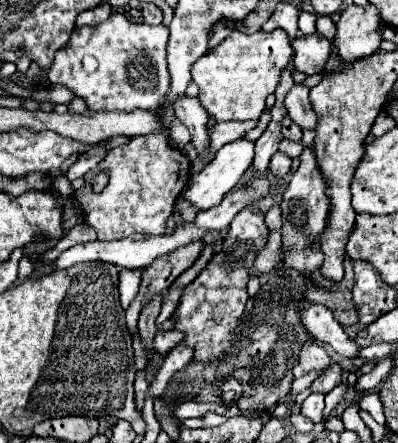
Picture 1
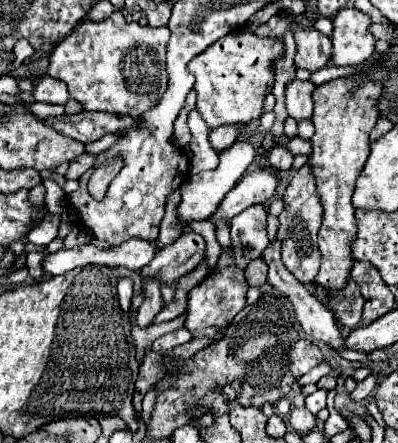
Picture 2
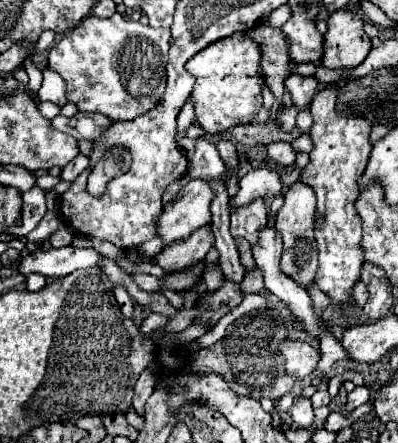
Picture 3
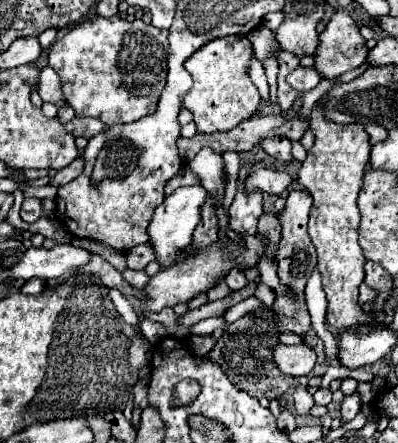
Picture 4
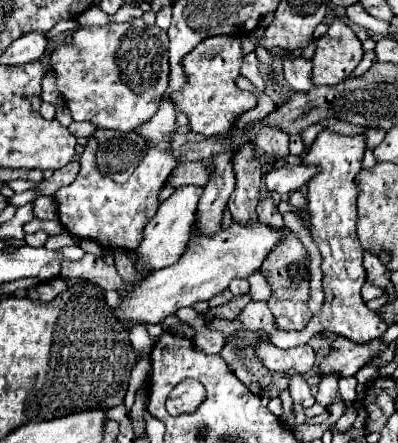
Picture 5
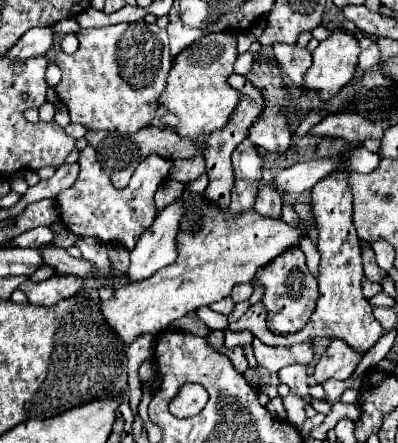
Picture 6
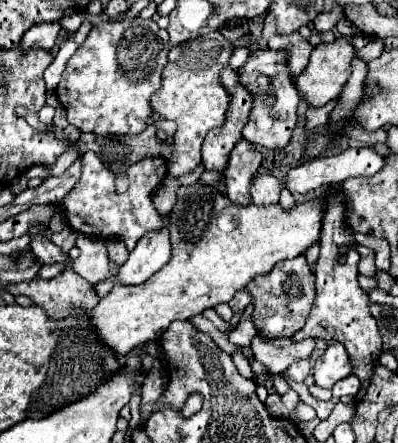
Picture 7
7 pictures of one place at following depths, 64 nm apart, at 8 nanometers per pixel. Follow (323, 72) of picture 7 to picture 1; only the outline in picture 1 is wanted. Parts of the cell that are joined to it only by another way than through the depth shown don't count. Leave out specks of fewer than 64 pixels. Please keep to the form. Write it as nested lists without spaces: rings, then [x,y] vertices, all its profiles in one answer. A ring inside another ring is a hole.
[[[346,6],[340,12],[340,20],[336,22],[334,46],[342,62],[352,64],[364,56],[370,56],[378,50],[382,38],[378,32],[382,18],[376,6]]]

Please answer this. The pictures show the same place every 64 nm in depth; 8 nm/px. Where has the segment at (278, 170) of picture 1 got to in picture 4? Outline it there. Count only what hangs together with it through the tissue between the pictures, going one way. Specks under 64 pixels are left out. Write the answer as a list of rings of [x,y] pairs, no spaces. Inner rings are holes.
[[[272,138],[272,140],[262,140],[260,142],[262,150],[266,154],[270,154],[272,158],[276,160],[282,160],[282,162],[290,162],[292,160],[292,154],[290,154],[290,140],[288,138]]]

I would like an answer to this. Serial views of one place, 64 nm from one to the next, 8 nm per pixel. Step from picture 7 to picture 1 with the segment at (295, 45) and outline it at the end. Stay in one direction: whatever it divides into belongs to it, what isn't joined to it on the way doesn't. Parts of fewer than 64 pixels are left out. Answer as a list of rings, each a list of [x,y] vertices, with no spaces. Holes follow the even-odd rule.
[[[294,84],[290,88],[290,92],[286,94],[286,100],[284,100],[284,106],[288,110],[288,116],[300,126],[300,128],[310,128],[314,130],[316,128],[316,114],[310,106],[310,100],[308,100],[308,92],[310,88],[306,88],[304,84]]]

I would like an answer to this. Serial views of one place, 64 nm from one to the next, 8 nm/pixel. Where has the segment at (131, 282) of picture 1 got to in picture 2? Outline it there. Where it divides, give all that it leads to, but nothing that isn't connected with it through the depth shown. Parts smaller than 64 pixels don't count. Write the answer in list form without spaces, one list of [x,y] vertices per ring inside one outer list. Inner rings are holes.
[[[120,278],[118,284],[116,284],[116,288],[118,288],[118,302],[120,302],[120,308],[122,308],[124,312],[128,312],[130,300],[132,300],[132,280],[130,280],[130,278]]]

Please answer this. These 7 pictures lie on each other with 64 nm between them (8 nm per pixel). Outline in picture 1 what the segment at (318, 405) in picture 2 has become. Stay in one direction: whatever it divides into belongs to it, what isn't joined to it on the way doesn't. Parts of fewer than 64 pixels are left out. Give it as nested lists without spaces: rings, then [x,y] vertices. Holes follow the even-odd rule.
[[[312,392],[312,394],[302,402],[302,414],[308,416],[314,424],[324,422],[324,420],[322,420],[322,410],[324,410],[324,394]]]

